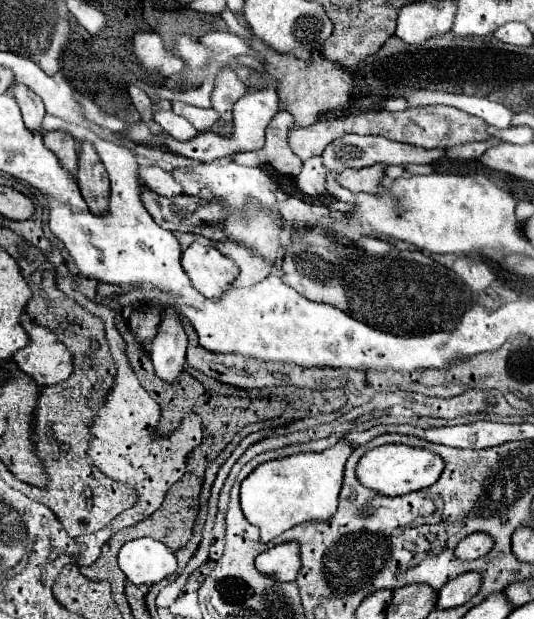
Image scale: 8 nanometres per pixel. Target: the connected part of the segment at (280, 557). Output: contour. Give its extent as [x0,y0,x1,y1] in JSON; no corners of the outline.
[255,543,299,581]

